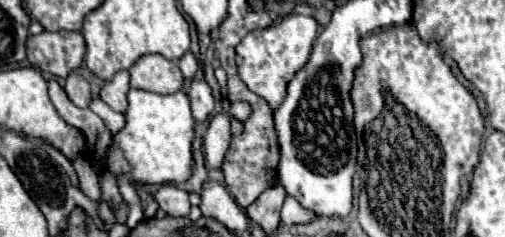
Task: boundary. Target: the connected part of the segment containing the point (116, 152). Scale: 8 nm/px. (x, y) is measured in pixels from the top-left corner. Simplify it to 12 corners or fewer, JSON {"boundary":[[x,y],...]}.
{"boundary":[[130,89],[126,127],[106,155],[144,185],[192,175],[184,91]]}

